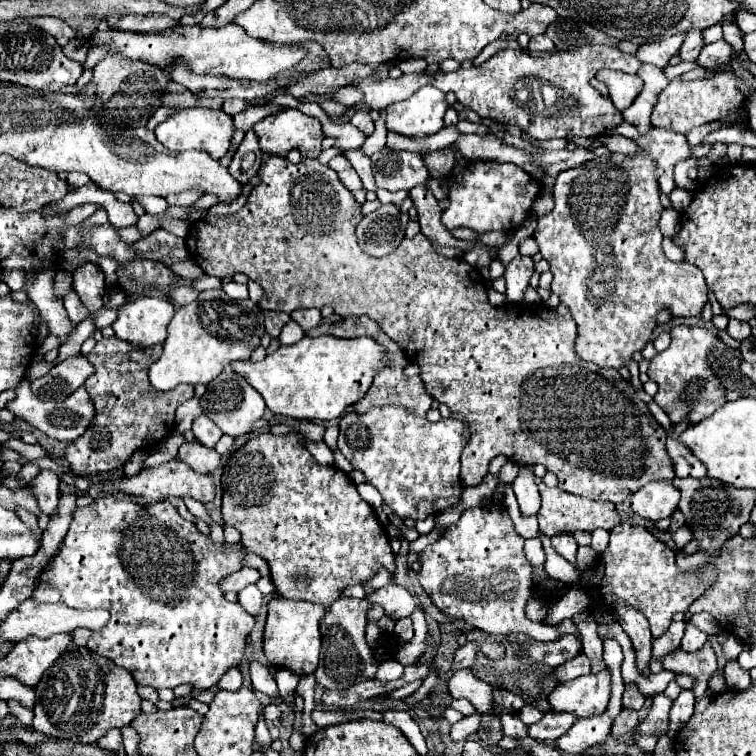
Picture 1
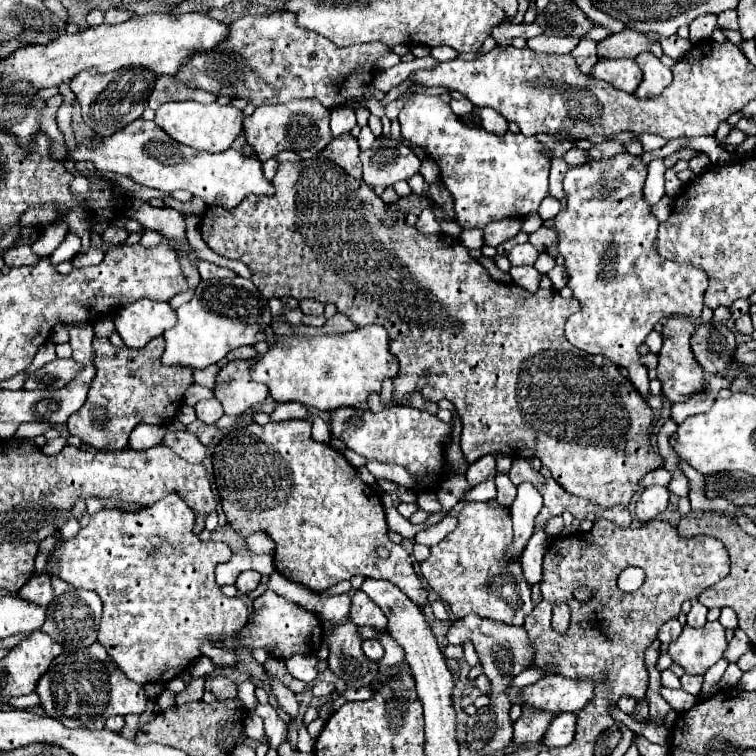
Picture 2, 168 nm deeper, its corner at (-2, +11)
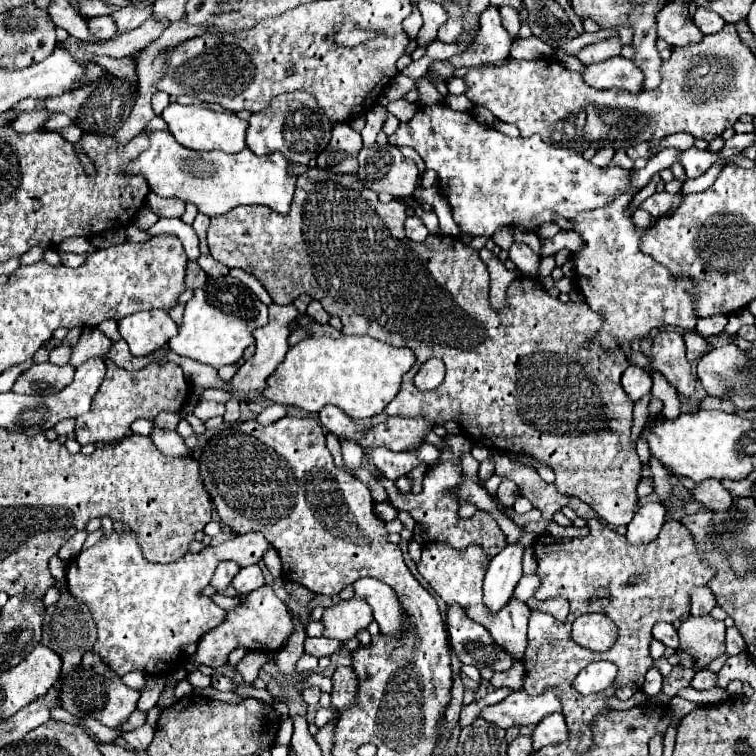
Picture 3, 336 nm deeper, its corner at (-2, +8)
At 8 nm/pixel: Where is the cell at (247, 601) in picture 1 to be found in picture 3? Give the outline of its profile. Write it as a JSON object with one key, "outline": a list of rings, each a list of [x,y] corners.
{"outline":[[[259,565],[243,567],[233,579],[233,587],[237,589],[239,595],[247,595],[247,593],[259,589],[263,583],[265,583],[265,579],[263,579],[263,573],[261,573]]]}

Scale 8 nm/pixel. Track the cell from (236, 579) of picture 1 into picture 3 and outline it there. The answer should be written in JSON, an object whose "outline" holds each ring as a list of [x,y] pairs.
{"outline":[[[221,561],[217,565],[215,575],[211,579],[211,585],[217,589],[217,593],[223,593],[231,585],[231,581],[233,581],[233,577],[235,577],[237,571],[239,571],[239,565],[233,563],[233,561]]]}

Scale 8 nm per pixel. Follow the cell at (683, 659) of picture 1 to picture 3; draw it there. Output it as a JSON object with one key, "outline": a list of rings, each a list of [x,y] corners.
{"outline":[[[689,617],[679,627],[679,665],[701,671],[725,653],[725,625],[707,617]]]}

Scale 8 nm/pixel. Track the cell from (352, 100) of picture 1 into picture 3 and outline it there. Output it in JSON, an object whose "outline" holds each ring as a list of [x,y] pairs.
{"outline":[[[403,98],[390,102],[386,108],[401,122],[409,121],[418,110],[415,103],[410,103]]]}

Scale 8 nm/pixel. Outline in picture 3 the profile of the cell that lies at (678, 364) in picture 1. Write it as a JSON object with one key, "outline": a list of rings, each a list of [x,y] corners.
{"outline":[[[659,331],[653,339],[651,367],[655,367],[679,395],[691,397],[697,379],[691,373],[691,363],[685,357],[685,341],[679,331]]]}

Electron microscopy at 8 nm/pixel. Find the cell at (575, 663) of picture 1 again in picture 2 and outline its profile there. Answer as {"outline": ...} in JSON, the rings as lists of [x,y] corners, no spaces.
{"outline":[[[527,668],[523,670],[519,676],[515,676],[515,680],[511,680],[511,686],[515,688],[525,688],[529,684],[535,684],[537,680],[541,680],[543,676],[547,676],[547,672],[543,668]]]}

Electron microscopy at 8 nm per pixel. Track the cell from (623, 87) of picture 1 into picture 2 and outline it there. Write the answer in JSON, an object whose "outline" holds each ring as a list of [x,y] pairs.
{"outline":[[[621,58],[621,60],[599,60],[591,68],[591,76],[597,80],[605,80],[611,86],[633,94],[641,82],[641,70],[635,60]]]}

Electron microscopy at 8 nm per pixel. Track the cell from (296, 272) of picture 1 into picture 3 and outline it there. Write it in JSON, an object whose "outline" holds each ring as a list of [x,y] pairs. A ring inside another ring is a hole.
{"outline":[[[315,167],[315,169],[309,169],[305,175],[297,177],[295,195],[293,195],[293,201],[291,201],[291,211],[287,215],[279,215],[279,213],[271,211],[271,207],[263,207],[263,205],[239,205],[235,209],[231,209],[227,215],[211,217],[211,225],[209,225],[209,231],[207,231],[207,243],[209,243],[211,257],[215,261],[219,261],[227,267],[239,267],[245,273],[251,273],[253,277],[257,277],[257,281],[261,281],[261,285],[267,289],[267,293],[271,295],[271,299],[277,305],[289,305],[301,293],[307,293],[311,299],[319,301],[329,315],[337,315],[343,321],[341,331],[345,335],[369,335],[369,337],[387,341],[395,347],[409,347],[415,353],[417,359],[415,359],[413,369],[409,369],[403,375],[399,393],[383,409],[387,415],[399,415],[399,417],[423,415],[429,423],[455,421],[463,429],[463,435],[469,437],[475,445],[487,447],[491,453],[529,455],[529,457],[545,463],[547,467],[551,467],[555,471],[555,477],[557,477],[555,487],[557,487],[559,493],[585,501],[591,509],[595,509],[595,513],[603,521],[607,521],[611,525],[629,525],[629,521],[633,519],[633,513],[635,513],[635,505],[639,501],[637,483],[641,479],[641,469],[643,469],[643,463],[639,461],[639,455],[637,455],[635,445],[631,441],[633,401],[629,399],[629,395],[621,387],[621,373],[629,367],[629,361],[627,361],[627,357],[621,349],[615,351],[615,355],[603,355],[603,351],[599,351],[599,347],[587,345],[587,335],[599,331],[599,327],[601,327],[599,315],[595,315],[591,311],[591,307],[587,307],[587,303],[575,303],[575,301],[561,303],[559,299],[549,297],[547,291],[543,291],[535,285],[533,277],[517,277],[509,285],[509,289],[507,289],[507,307],[501,309],[501,313],[499,313],[497,309],[491,307],[491,301],[489,301],[489,273],[487,273],[487,267],[483,265],[483,261],[479,259],[479,253],[473,251],[471,247],[467,247],[461,239],[449,237],[449,235],[429,235],[427,241],[415,243],[415,241],[407,239],[407,235],[405,235],[405,229],[403,229],[405,219],[407,219],[407,207],[405,205],[401,205],[395,199],[391,203],[381,203],[377,199],[377,193],[367,189],[355,175],[341,175],[341,173],[333,173],[333,171],[325,171],[325,169]],[[431,357],[441,359],[447,367],[447,373],[445,373],[443,383],[437,389],[421,393],[413,385],[413,377],[415,377],[417,369]]]}

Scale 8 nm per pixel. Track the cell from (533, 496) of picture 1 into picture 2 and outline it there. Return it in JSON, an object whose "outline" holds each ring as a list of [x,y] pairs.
{"outline":[[[529,482],[519,484],[517,498],[509,508],[513,518],[515,540],[511,544],[511,550],[507,550],[507,560],[521,556],[521,550],[527,546],[529,536],[535,532],[535,516],[539,514],[541,506],[543,506],[543,498],[533,484]]]}

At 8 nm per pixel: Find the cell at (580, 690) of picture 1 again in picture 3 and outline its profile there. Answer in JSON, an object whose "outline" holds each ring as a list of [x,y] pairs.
{"outline":[[[519,689],[501,703],[485,707],[481,717],[499,723],[503,729],[509,729],[513,725],[537,725],[549,713],[561,713],[561,709],[563,705],[555,689],[545,689],[539,695],[529,695],[527,691]]]}

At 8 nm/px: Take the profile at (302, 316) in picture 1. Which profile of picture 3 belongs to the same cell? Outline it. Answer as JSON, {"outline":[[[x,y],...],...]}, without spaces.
{"outline":[[[311,301],[311,303],[309,303],[307,315],[309,315],[311,319],[315,319],[317,323],[327,323],[327,321],[329,321],[329,313],[321,307],[319,301]]]}

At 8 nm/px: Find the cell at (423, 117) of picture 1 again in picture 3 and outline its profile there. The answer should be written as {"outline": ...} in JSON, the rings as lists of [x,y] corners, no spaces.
{"outline":[[[449,105],[419,107],[411,121],[399,125],[399,129],[389,137],[389,143],[395,147],[401,145],[413,147],[425,161],[425,167],[433,169],[439,175],[441,191],[453,209],[455,223],[459,225],[461,233],[471,237],[473,235],[491,237],[497,229],[509,225],[535,231],[539,225],[553,221],[553,215],[571,219],[571,215],[579,211],[603,207],[615,195],[621,195],[629,187],[627,183],[629,171],[625,169],[595,167],[587,159],[583,159],[581,153],[547,145],[539,135],[531,135],[527,139],[525,137],[511,139],[499,133],[497,129],[481,127],[471,113],[453,111]]]}

